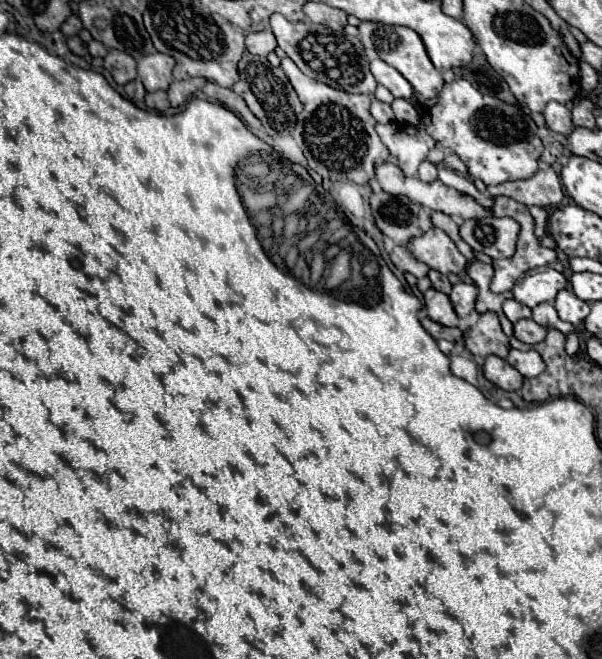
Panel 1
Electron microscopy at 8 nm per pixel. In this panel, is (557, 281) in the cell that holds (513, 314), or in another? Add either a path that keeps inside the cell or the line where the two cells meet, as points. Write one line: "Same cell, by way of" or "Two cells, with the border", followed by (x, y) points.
Two cells, with the border (512, 298), (515, 298), (519, 303), (523, 303), (523, 305), (530, 307), (532, 310)

